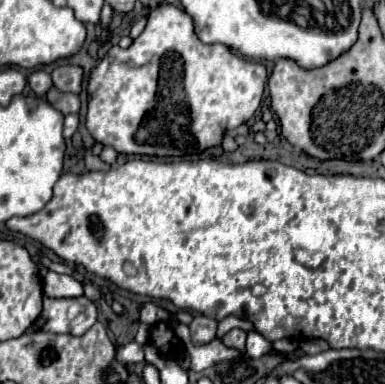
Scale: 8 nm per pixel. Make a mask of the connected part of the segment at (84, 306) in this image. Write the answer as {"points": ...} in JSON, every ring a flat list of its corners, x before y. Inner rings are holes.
{"points":[[44,295,44,311,40,317,48,319,44,331,82,335,96,323,96,313,96,305,84,295,76,299,50,299]]}

